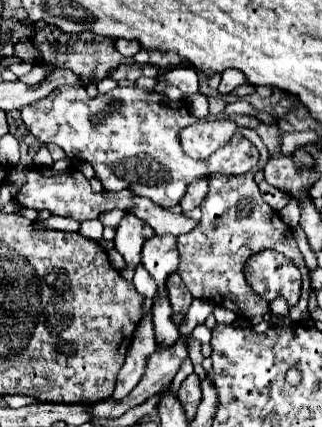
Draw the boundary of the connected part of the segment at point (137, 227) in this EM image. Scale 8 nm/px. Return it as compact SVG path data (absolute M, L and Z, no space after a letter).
M125 215L115 231L117 231L117 235L113 239L115 249L127 261L127 267L123 269L121 275L127 281L131 281L133 269L141 261L141 247L151 235L155 235L155 231L151 231L151 227L147 227L147 223L143 223L143 219L135 219L135 215Z

